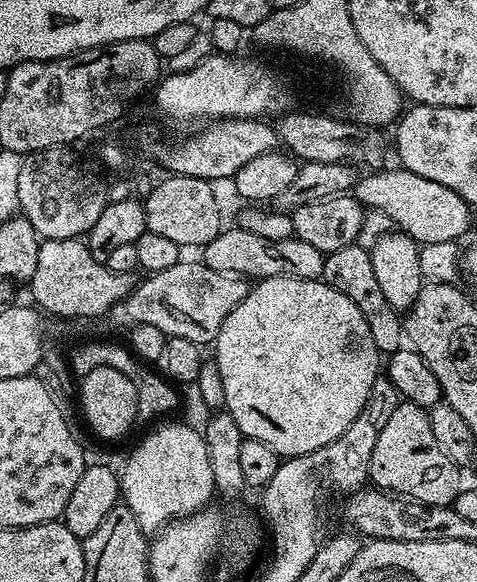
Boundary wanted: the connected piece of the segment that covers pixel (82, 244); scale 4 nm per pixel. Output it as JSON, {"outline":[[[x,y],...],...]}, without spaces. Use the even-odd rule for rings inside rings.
{"outline":[[[85,239],[76,240],[42,240],[38,246],[36,274],[28,282],[28,288],[34,295],[33,303],[43,313],[51,312],[54,316],[73,318],[79,316],[104,316],[115,308],[124,297],[133,290],[136,280],[131,273],[108,270],[105,262],[92,258],[90,245]]]}

